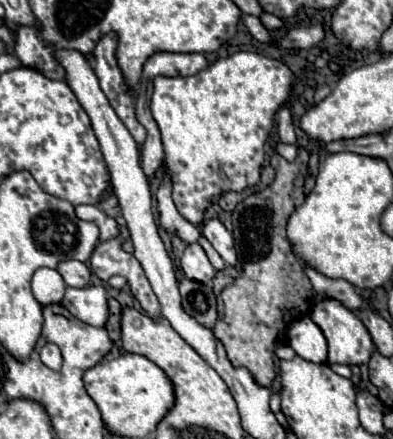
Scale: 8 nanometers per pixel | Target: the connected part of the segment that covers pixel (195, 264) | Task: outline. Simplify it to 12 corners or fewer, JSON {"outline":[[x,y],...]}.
{"outline":[[197,243],[187,245],[181,269],[187,279],[211,285],[217,273]]}

